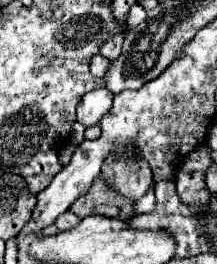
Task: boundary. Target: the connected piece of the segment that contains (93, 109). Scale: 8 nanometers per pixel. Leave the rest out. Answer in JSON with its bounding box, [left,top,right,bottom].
[78,88,112,126]

